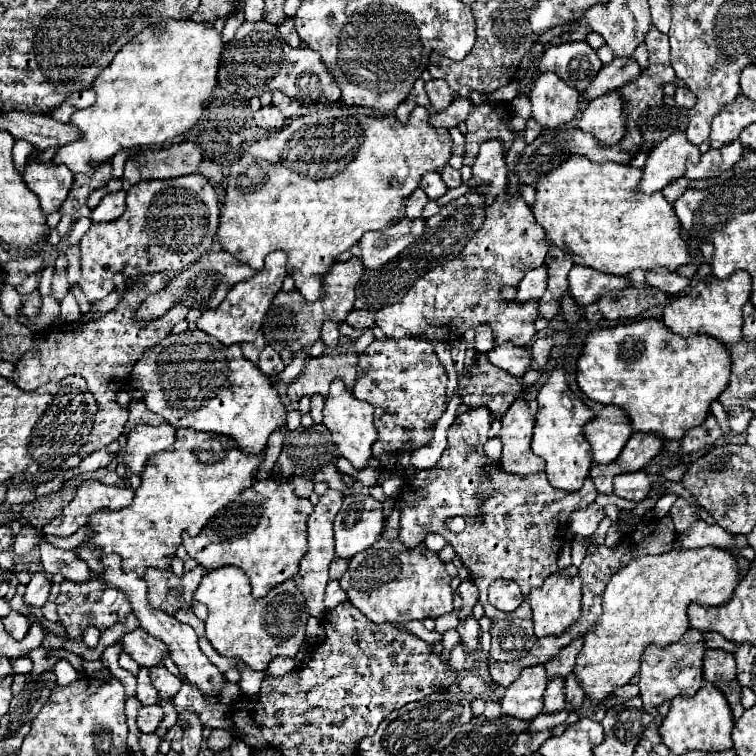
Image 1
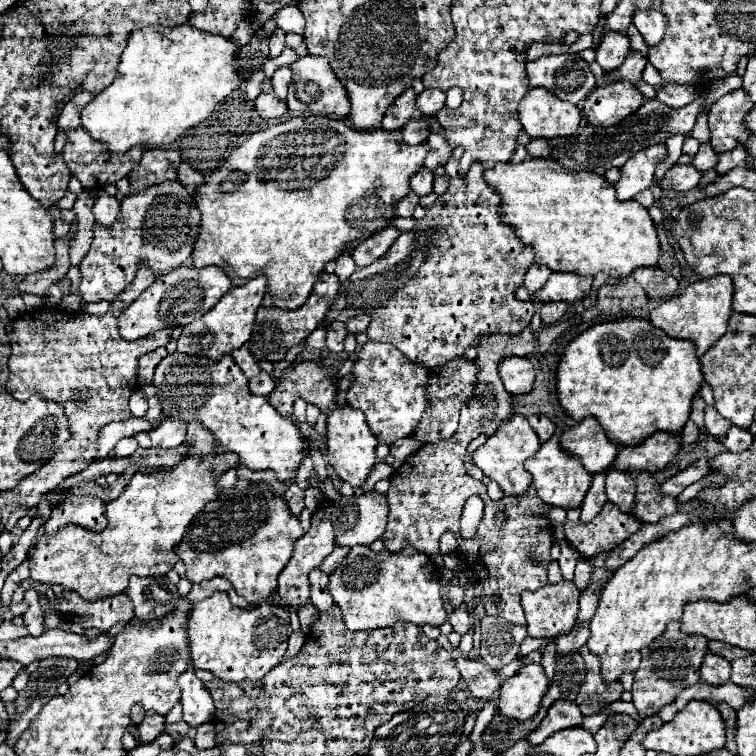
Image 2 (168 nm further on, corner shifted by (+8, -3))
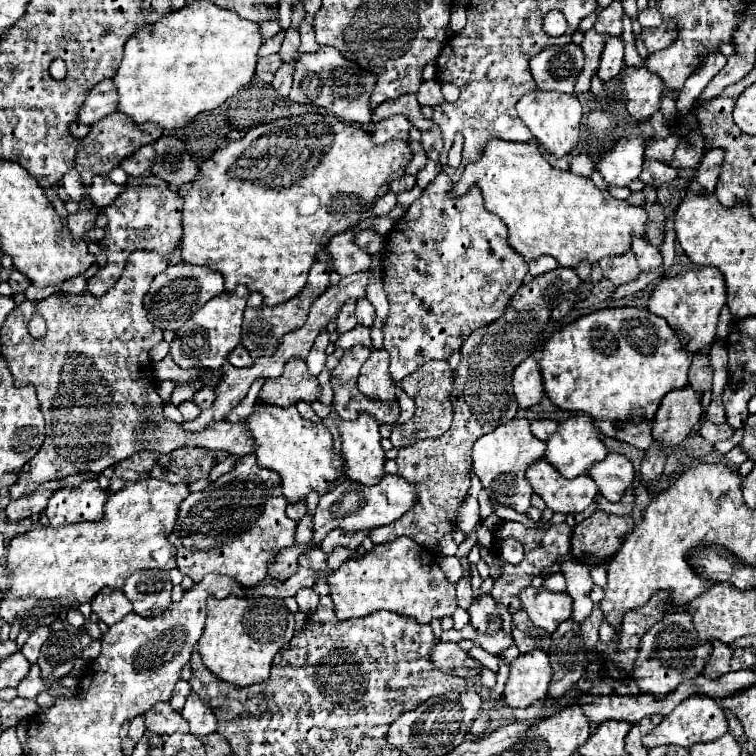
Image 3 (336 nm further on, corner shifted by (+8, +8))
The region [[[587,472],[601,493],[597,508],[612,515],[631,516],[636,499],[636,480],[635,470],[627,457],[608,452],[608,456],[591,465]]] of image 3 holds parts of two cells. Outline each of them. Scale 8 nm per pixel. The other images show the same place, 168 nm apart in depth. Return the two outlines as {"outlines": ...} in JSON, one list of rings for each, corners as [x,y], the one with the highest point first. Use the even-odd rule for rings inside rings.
{"outlines":[[[[608,452],[608,456],[591,465],[587,472],[601,496],[612,503],[618,503],[627,489],[636,485],[632,463],[616,452]]],[[[636,485],[629,487],[618,503],[612,503],[601,496],[597,502],[597,508],[602,509],[605,513],[611,513],[612,515],[631,516],[636,499],[635,488]]]]}

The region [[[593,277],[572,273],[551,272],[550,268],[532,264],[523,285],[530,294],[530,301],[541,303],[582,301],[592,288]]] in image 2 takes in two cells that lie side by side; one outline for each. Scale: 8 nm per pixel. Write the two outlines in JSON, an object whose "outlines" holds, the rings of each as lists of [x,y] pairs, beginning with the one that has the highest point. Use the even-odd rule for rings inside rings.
{"outlines":[[[[533,263],[526,273],[523,285],[530,295],[534,294],[534,292],[540,291],[540,288],[543,288],[551,274],[553,272],[550,271],[550,268]]],[[[554,272],[549,276],[547,283],[544,284],[540,291],[534,292],[530,295],[531,302],[551,303],[551,302],[565,302],[567,304],[582,301],[590,292],[592,288],[593,277],[584,277],[572,273]]]]}

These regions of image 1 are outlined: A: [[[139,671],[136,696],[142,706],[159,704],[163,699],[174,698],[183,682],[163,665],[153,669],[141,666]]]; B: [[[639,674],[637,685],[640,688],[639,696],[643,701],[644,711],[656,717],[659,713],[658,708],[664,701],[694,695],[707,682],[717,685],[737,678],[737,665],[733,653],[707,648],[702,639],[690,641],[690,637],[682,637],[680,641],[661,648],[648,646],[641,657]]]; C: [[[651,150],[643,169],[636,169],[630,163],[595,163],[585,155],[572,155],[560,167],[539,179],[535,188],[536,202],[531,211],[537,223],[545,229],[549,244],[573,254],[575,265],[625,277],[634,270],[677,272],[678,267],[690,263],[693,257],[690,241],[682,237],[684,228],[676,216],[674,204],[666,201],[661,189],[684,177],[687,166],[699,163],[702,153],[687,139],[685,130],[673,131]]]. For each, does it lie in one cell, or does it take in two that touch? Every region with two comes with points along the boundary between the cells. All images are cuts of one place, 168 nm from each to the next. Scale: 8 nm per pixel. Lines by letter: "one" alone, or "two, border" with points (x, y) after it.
A: two, border (149, 669), (148, 674), (151, 684), (155, 688), (160, 700)
B: two, border (706, 647), (701, 668), (702, 676), (707, 681)
C: two, border (643, 169), (641, 179), (636, 187), (648, 194), (655, 190), (661, 190)

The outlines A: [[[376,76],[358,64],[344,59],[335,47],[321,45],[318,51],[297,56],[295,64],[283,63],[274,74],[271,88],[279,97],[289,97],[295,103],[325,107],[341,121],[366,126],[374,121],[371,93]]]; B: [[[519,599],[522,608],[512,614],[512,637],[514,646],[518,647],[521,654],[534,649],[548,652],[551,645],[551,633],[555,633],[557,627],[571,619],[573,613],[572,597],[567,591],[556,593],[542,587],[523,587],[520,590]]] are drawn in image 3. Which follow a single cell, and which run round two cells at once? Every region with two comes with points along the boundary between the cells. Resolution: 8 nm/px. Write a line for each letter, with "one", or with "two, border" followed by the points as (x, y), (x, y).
A: two, border (295, 64), (292, 80), (288, 96)
B: two, border (522, 607), (529, 619), (537, 627), (550, 634)

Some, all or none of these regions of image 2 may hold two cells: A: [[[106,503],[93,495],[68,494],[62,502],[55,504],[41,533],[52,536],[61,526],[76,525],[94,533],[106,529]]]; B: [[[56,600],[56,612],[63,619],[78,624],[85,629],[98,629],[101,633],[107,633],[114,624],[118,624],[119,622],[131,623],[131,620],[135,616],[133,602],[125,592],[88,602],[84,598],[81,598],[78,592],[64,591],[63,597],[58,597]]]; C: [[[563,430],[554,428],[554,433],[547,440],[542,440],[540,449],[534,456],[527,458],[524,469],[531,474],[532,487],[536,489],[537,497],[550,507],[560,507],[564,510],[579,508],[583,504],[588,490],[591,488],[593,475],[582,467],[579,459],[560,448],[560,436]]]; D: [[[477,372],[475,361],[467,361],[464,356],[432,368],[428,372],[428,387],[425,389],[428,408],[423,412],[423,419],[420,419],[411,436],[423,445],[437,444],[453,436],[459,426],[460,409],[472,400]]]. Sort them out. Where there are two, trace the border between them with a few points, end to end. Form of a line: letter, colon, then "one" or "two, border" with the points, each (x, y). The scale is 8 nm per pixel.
A: one
B: one
C: one
D: one

